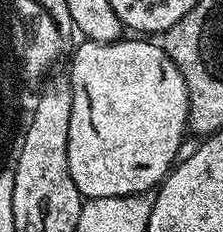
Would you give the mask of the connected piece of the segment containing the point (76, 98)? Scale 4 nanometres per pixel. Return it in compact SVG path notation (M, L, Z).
M133 39L128 41L86 41L80 42L81 46L77 50L74 48L73 62L67 68L67 76L71 83L71 127L67 127L67 163L71 171L71 179L75 179L75 187L79 187L82 198L91 197L126 197L136 193L147 193L156 190L165 176L169 173L175 153L179 150L179 145L187 136L189 129L189 92L187 83L175 67L173 60L167 55L167 51L153 39Z

